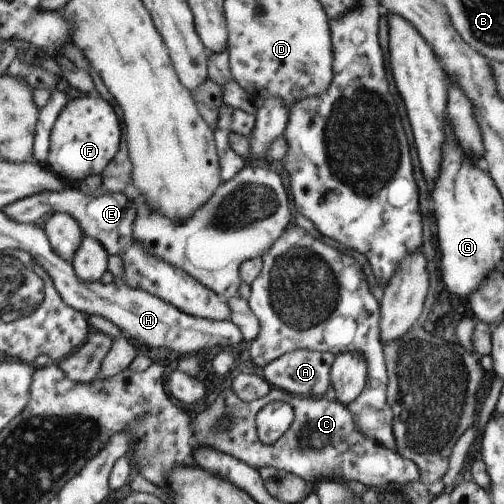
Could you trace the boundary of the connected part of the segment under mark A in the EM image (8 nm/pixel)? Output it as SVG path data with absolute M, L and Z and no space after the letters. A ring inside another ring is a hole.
M296 350L262 368L263 379L273 387L299 396L323 396L332 387L333 352Z

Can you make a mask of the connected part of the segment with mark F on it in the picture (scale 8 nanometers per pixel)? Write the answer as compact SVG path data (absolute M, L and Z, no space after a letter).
M100 94L71 99L53 129L51 156L47 166L75 187L83 178L93 174L102 175L120 150L123 128L122 120L117 116L119 111Z

